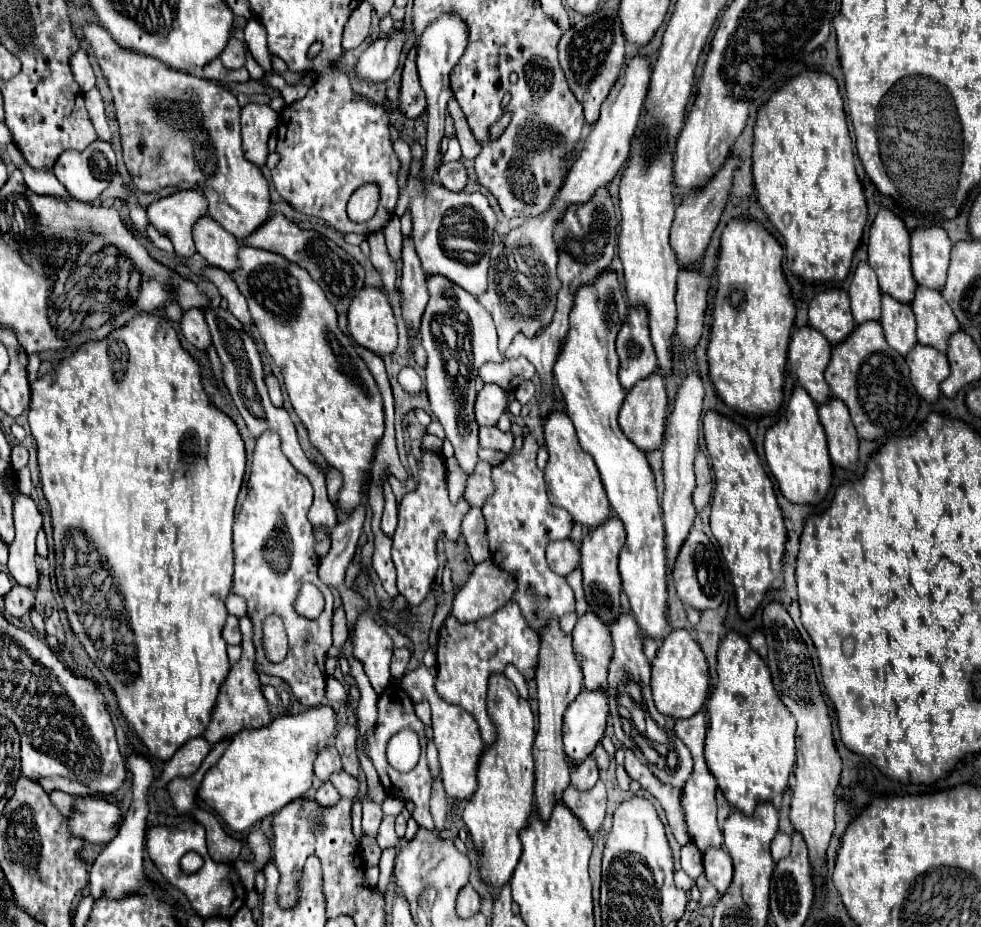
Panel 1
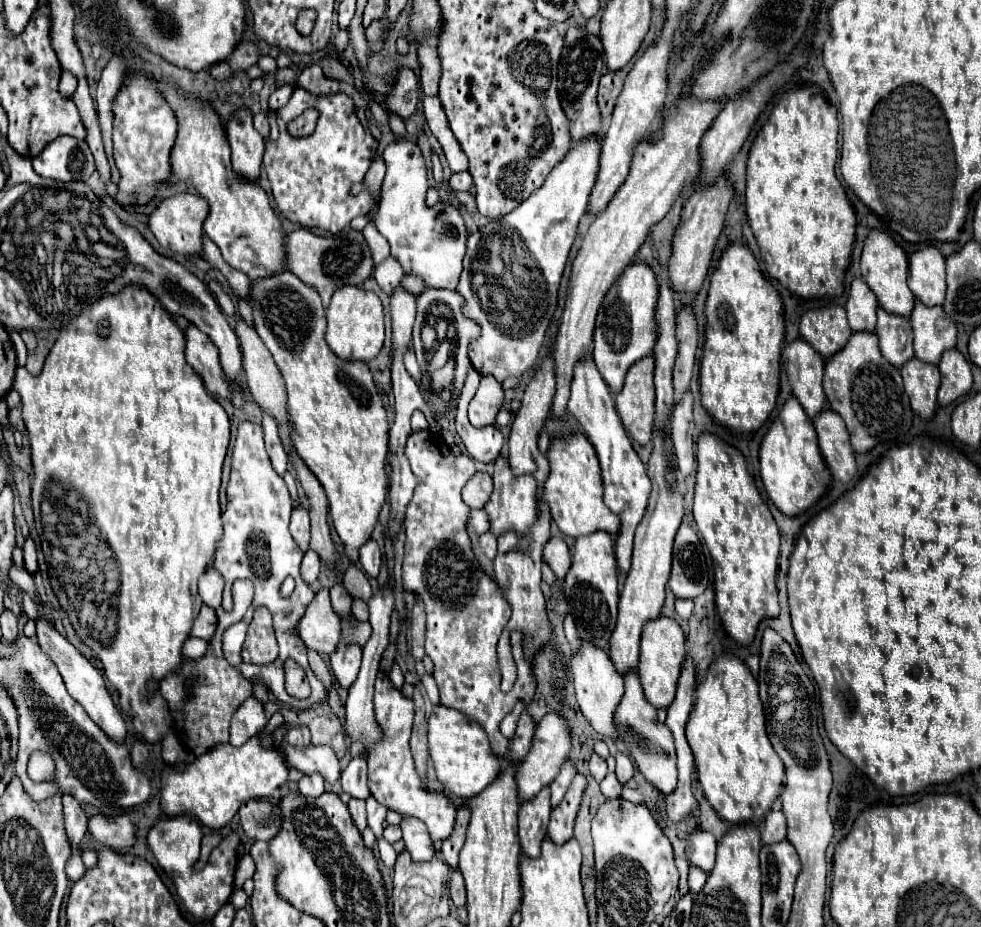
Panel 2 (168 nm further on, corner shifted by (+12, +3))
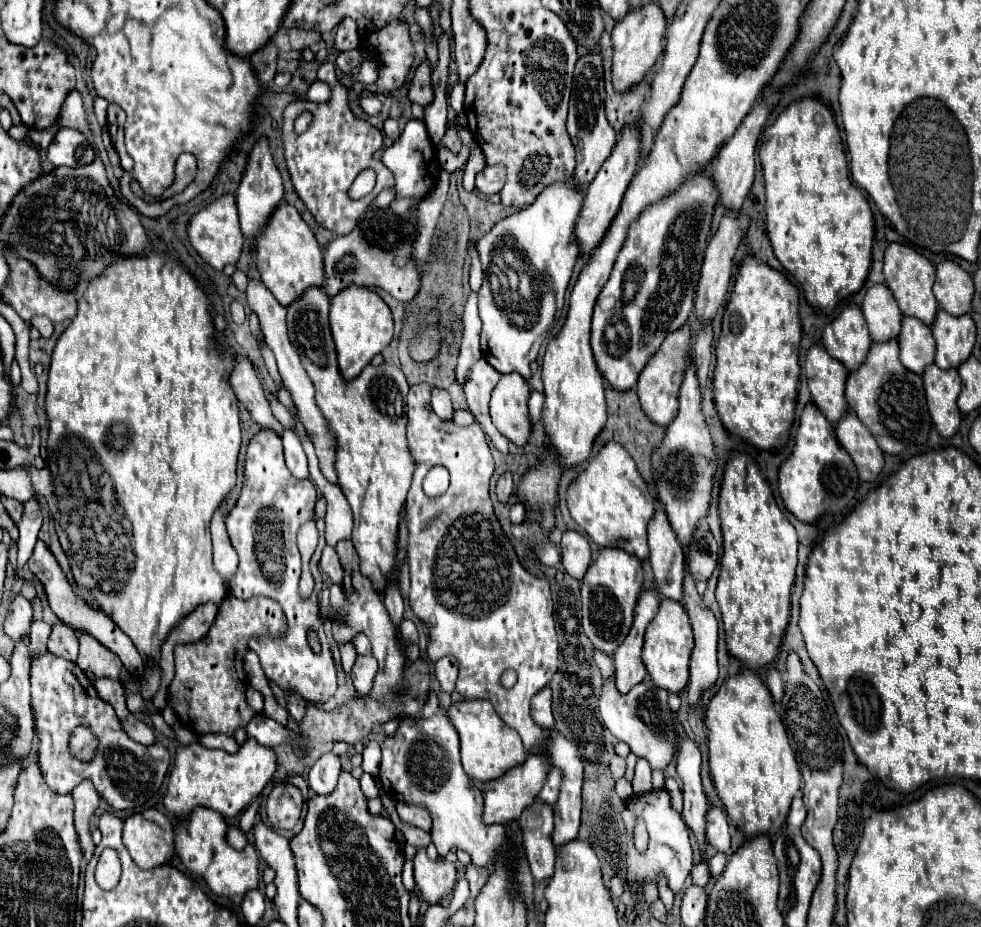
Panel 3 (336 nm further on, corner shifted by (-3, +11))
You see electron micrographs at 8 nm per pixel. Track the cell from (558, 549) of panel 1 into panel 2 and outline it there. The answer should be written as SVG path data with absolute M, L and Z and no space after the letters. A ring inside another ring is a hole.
M551 537L543 547L543 561L553 569L553 573L563 579L571 567L569 547L561 537Z

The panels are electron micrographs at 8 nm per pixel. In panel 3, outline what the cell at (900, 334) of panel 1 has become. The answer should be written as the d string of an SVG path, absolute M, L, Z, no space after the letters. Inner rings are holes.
M904 317L898 345L900 345L900 361L908 371L922 375L924 369L930 363L934 363L936 343L932 337L932 329L924 327L922 321L914 317Z

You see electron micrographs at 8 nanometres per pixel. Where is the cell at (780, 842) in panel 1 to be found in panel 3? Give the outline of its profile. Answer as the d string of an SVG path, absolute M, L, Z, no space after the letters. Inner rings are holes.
M798 791L794 795L794 801L792 801L792 809L790 809L790 815L788 815L788 821L786 825L792 827L792 829L798 829L806 819L806 807L802 803L802 791Z

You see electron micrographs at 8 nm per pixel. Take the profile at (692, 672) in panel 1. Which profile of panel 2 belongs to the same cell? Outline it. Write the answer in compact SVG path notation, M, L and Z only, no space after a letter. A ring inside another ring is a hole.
M661 615L657 617L657 621L651 621L649 625L645 625L641 635L641 657L639 657L637 673L639 673L645 697L655 709L667 709L675 701L677 683L681 677L685 655L687 655L685 635L673 619Z

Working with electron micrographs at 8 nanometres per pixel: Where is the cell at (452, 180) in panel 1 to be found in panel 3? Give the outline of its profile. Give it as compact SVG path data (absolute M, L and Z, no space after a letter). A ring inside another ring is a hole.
M494 165L494 167L486 167L484 171L480 171L476 175L476 187L484 193L484 195L496 195L500 193L500 189L506 183L506 167L504 165Z

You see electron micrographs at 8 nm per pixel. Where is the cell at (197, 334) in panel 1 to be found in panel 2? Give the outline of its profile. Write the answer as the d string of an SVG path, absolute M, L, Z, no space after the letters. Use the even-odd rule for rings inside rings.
M193 323L185 329L185 357L187 363L201 375L207 389L229 401L229 381L221 373L217 347Z

